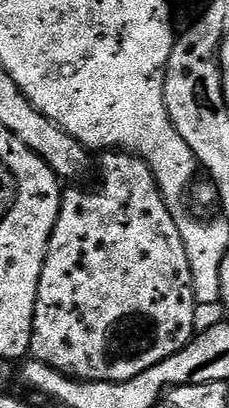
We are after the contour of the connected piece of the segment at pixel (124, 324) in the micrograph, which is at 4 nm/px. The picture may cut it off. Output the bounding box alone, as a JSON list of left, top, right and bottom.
[30,152,196,382]

